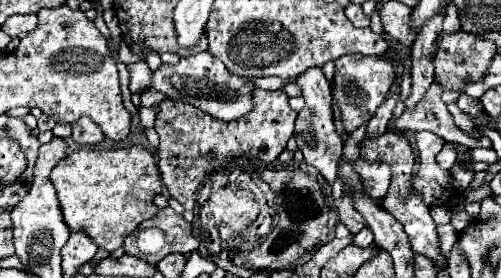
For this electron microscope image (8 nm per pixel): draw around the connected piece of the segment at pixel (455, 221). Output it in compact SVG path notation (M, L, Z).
M465 210L453 213L454 214L452 214L451 216L451 224L458 232L461 232L468 226L468 224L470 224L469 221L471 221L471 217L467 214Z

